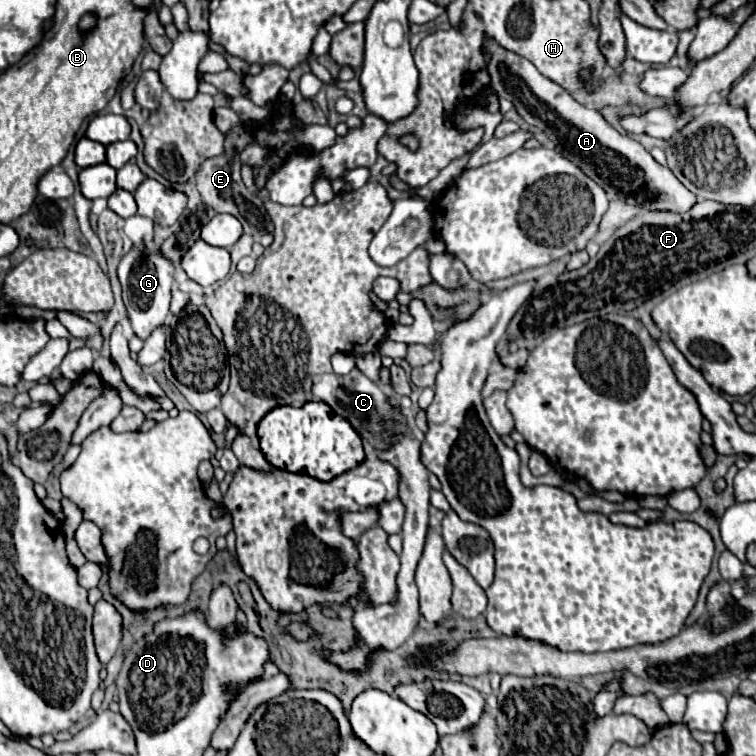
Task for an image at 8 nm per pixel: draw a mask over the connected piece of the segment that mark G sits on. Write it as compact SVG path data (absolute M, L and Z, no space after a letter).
M129 252L123 256L121 264L119 264L119 280L123 286L123 302L129 314L129 324L133 328L133 332L145 340L155 328L161 328L167 320L169 314L169 300L171 300L171 272L173 272L173 264L169 260L165 260L159 252L149 254L143 252L141 256L137 252Z

